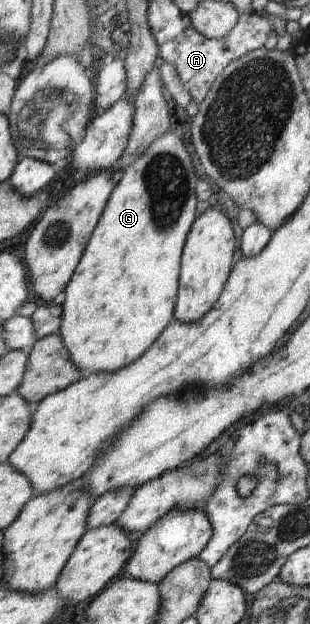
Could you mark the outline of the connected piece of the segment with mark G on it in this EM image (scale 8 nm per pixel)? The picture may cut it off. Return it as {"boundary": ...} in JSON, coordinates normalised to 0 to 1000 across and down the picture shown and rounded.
{"boundary":[[[545,208],[481,232],[481,237],[400,274],[397,285],[368,298],[365,308],[345,322],[345,330],[332,337],[326,349],[261,409],[255,423],[245,426],[229,449],[206,462],[210,481],[200,486],[200,514],[187,529],[203,543],[206,556],[223,563],[226,575],[255,593],[290,593],[306,598],[368,598],[397,588],[416,587],[513,542],[526,529],[561,513],[561,494],[574,470],[574,442],[581,438],[581,410],[587,409],[613,365],[639,348],[632,330],[642,321],[629,304],[639,290],[642,285],[629,282],[616,252],[597,237],[594,228],[577,216],[565,216],[558,208]]]}

